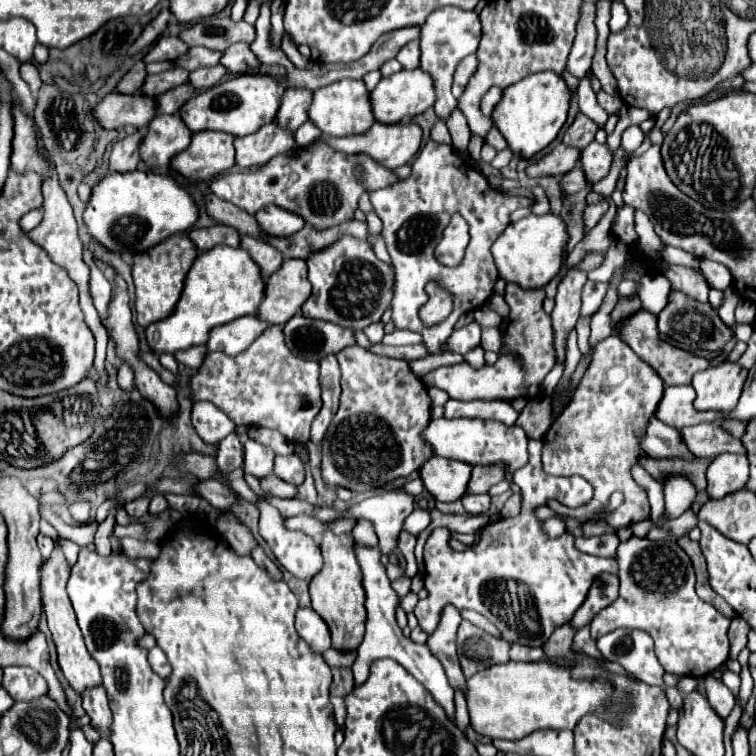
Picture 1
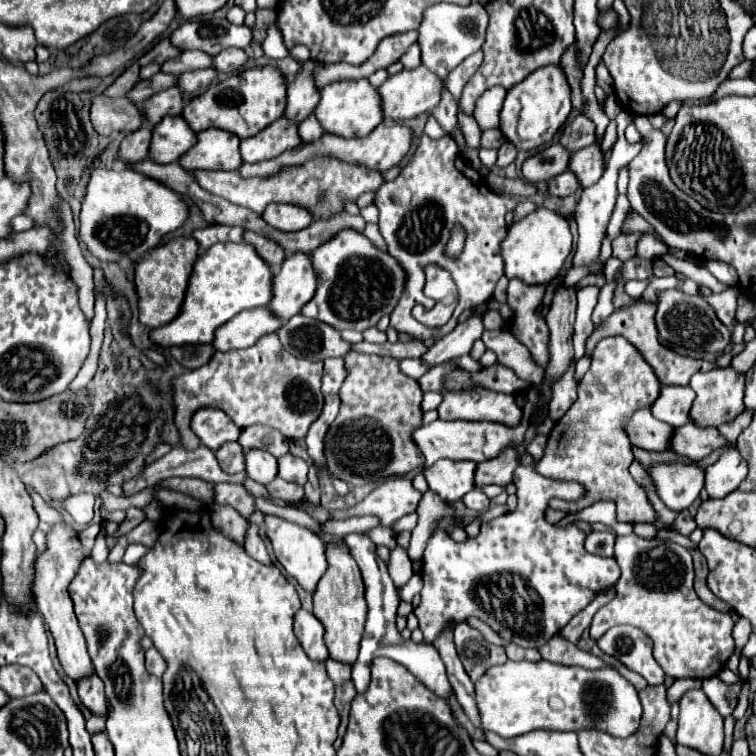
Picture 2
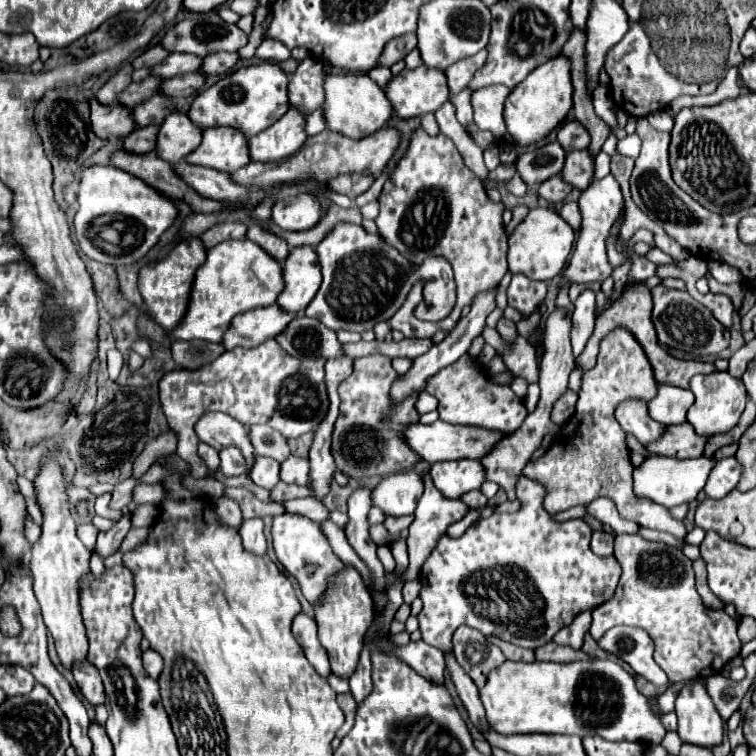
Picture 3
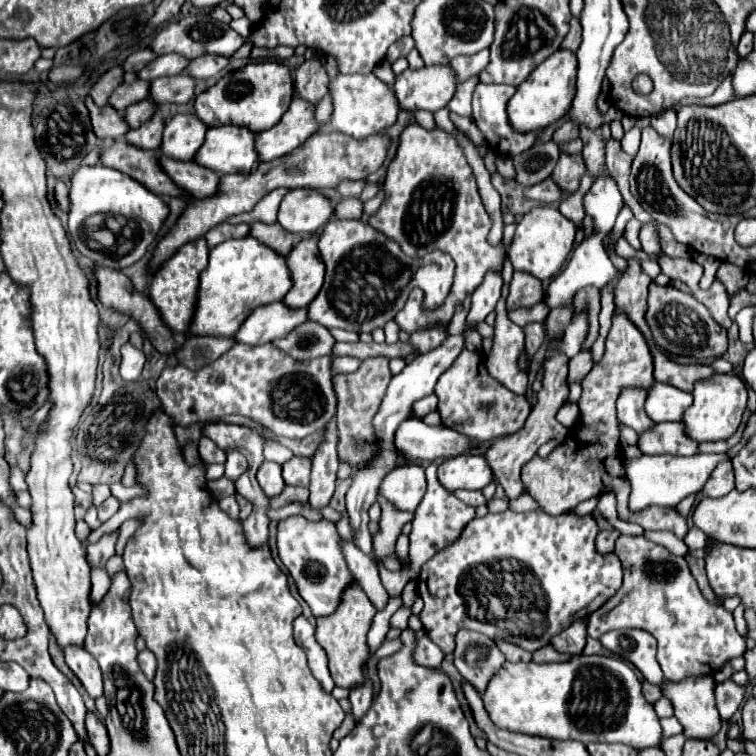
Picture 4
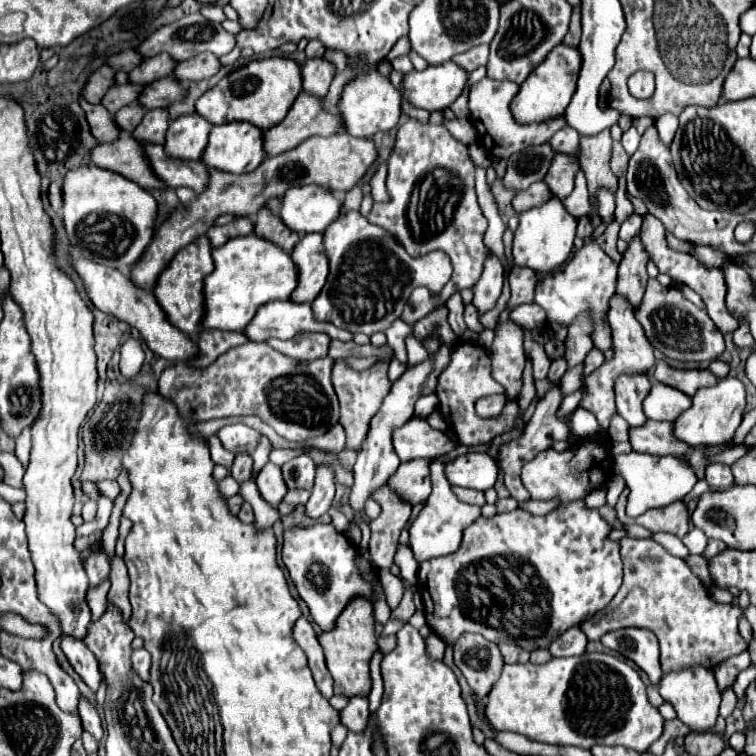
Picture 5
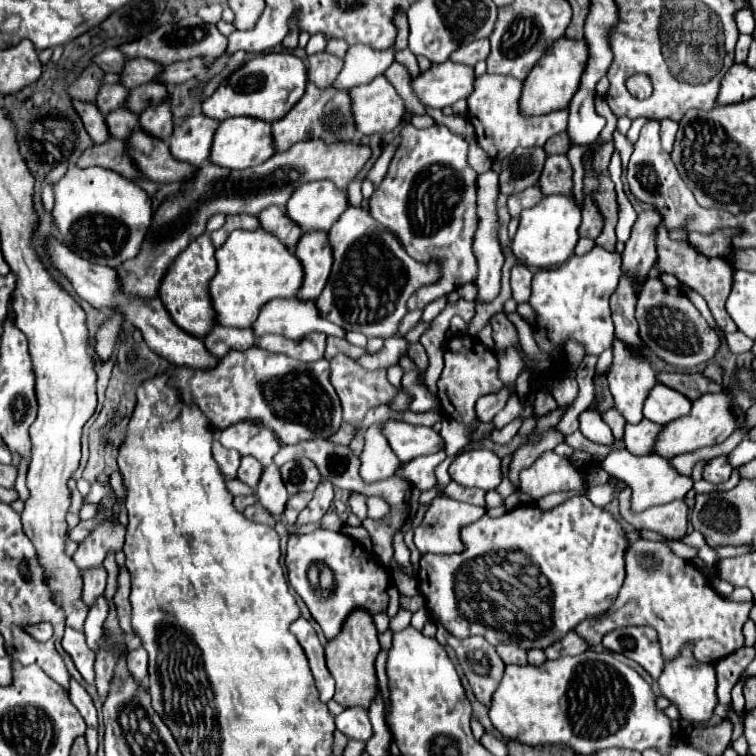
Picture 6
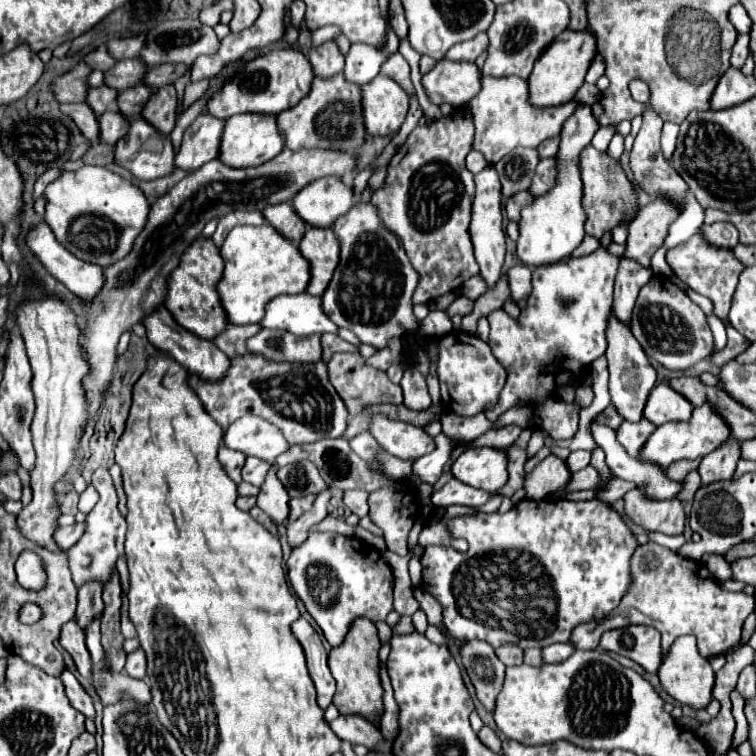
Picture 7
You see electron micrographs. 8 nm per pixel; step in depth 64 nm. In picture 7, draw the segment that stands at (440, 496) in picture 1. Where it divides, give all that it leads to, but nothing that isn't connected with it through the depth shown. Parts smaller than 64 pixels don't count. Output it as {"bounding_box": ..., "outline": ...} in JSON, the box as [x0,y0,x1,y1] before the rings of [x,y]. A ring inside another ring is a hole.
{"bounding_box":[452,448,508,492],"outline":[[[468,448],[452,464],[452,474],[468,486],[498,492],[508,480],[508,456],[500,448]]]}

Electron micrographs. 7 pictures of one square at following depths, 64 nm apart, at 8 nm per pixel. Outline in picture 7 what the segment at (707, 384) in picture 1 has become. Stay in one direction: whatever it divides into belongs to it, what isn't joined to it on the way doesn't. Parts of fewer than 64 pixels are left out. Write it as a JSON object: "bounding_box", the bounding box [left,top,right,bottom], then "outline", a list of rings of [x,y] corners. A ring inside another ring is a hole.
{"bounding_box":[638,404,730,468],"outline":[[[704,404],[700,408],[694,408],[692,412],[692,418],[686,420],[686,422],[668,422],[660,428],[656,428],[648,442],[642,446],[640,454],[638,454],[638,460],[644,460],[644,462],[652,462],[656,466],[662,466],[662,468],[668,468],[672,462],[678,462],[678,460],[696,460],[696,458],[704,458],[708,456],[712,450],[716,450],[726,438],[730,436],[730,430],[726,426],[726,422],[714,412],[712,406]]]}

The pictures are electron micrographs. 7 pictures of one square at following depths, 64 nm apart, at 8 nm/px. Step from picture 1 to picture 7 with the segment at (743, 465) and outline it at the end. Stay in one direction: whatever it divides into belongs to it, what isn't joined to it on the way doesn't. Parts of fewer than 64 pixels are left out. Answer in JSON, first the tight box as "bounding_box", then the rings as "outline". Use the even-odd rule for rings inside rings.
{"bounding_box":[698,438,740,484],"outline":[[[732,438],[724,440],[724,446],[714,450],[712,454],[704,456],[698,466],[698,472],[702,476],[702,484],[730,480],[736,470],[738,460],[740,460],[740,442],[732,440]]]}

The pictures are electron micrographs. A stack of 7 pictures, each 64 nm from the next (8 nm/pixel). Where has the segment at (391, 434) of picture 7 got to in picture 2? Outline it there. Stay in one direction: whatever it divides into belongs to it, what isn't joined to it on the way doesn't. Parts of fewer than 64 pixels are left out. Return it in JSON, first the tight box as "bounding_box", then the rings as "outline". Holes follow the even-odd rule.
{"bounding_box":[412,386,539,494],"outline":[[[531,386],[526,392],[526,397],[527,403],[523,408],[523,417],[518,428],[508,428],[508,426],[500,426],[500,424],[494,424],[494,422],[464,422],[464,420],[458,420],[458,422],[434,420],[430,424],[422,424],[420,428],[416,428],[412,432],[412,440],[420,448],[420,452],[424,454],[425,464],[423,470],[413,478],[413,486],[422,494],[428,489],[423,472],[440,458],[480,462],[480,458],[490,460],[490,458],[498,456],[510,444],[518,444],[518,448],[520,448],[522,440],[524,440],[524,430],[528,428],[528,420],[532,414],[533,406],[539,398],[538,389]]]}

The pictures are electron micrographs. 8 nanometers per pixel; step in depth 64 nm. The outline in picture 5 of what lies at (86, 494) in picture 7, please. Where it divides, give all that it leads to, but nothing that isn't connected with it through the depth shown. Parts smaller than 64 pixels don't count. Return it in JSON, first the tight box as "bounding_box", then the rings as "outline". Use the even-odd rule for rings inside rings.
{"bounding_box":[96,480,120,500],"outline":[[[100,480],[100,482],[96,482],[96,488],[98,488],[100,496],[112,498],[112,500],[120,494],[120,488],[118,488],[118,484],[114,480]]]}

